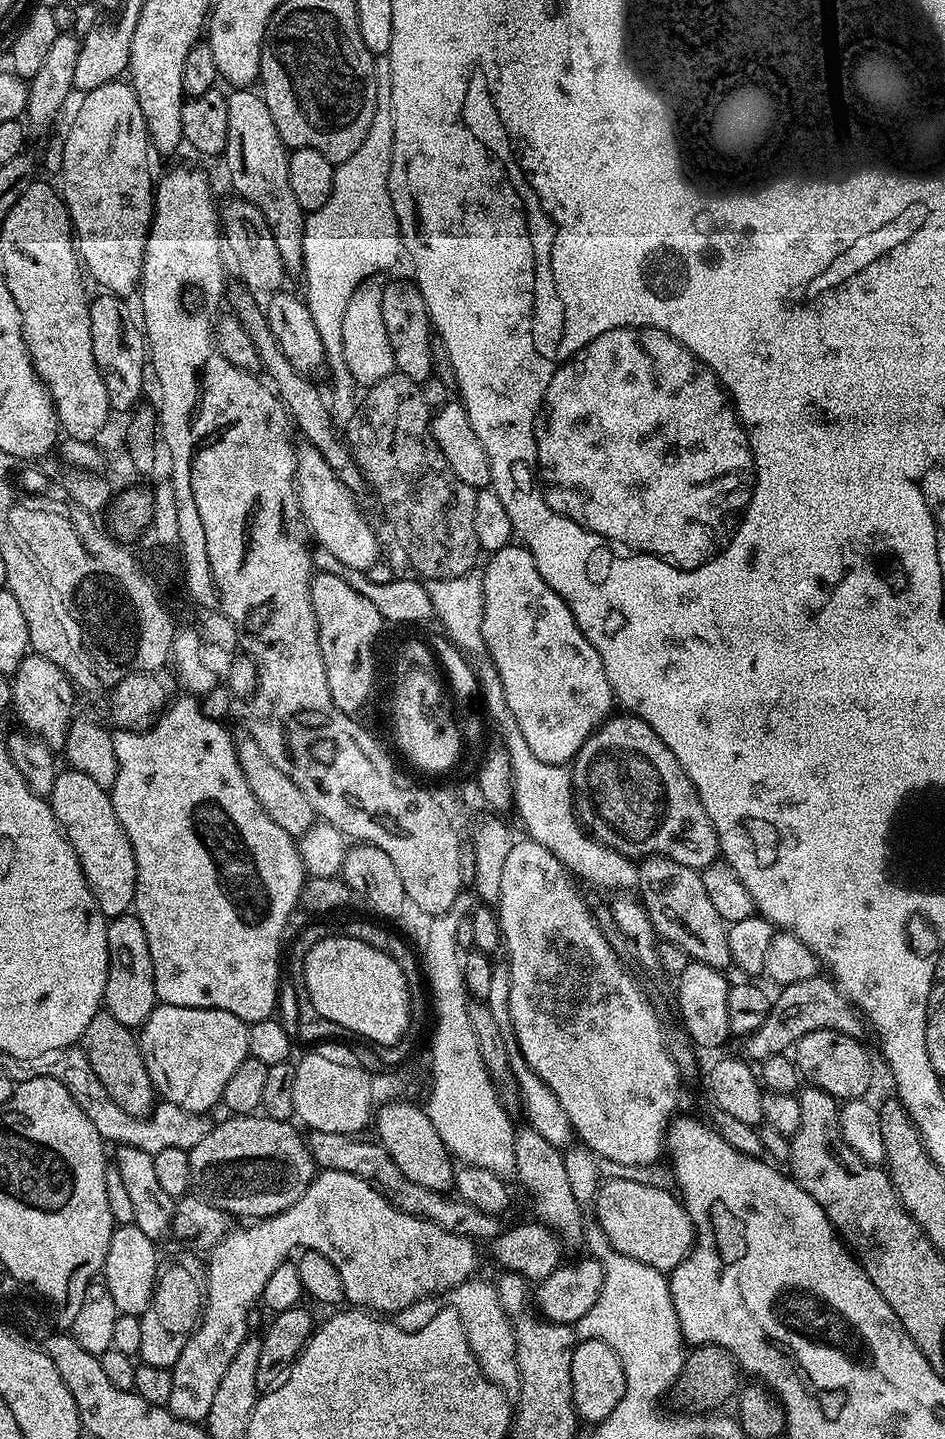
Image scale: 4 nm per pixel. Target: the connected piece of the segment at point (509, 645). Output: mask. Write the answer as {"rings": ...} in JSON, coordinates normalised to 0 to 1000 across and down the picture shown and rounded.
{"rings":[[[543,377],[537,378],[531,382],[520,384],[515,389],[516,393],[510,395],[513,417],[510,427],[510,443],[513,444],[514,452],[517,452],[517,456],[527,466],[527,471],[531,474],[531,479],[535,482],[535,491],[540,491],[540,496],[544,496],[544,502],[548,505],[548,507],[552,507],[552,513],[557,513],[557,518],[561,518],[561,521],[565,521],[565,527],[574,527],[574,530],[579,531],[600,532],[610,527],[612,521],[618,518],[620,513],[624,513],[624,510],[631,508],[650,495],[648,493],[648,489],[650,490],[648,477],[641,471],[637,457],[633,454],[633,452],[629,452],[629,449],[624,449],[624,446],[620,443],[620,441],[616,441],[612,432],[607,432],[607,429],[603,427],[603,421],[599,421],[597,416],[590,413],[586,413],[586,410],[582,410],[582,407],[578,407],[578,402],[574,402],[574,399],[569,399],[569,393],[559,381]]]}

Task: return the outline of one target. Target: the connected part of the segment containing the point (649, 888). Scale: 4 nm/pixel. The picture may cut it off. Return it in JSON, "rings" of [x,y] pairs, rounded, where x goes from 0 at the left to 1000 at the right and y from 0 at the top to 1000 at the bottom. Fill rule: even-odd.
{"rings":[[[683,595],[676,598],[675,603],[675,625],[681,629],[690,641],[690,647],[695,651],[705,655],[713,655],[713,657],[726,660],[729,668],[769,676],[776,672],[770,643],[751,628],[751,624],[743,616],[741,606],[704,595]]]}

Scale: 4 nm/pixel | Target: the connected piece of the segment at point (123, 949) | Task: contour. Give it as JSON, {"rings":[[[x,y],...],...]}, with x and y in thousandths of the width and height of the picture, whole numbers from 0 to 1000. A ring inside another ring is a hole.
{"rings":[[[143,635],[117,637],[114,641],[114,679],[109,700],[125,707],[129,713],[144,716],[154,710],[154,707],[159,707],[166,697],[163,669],[159,666],[159,655],[154,655],[150,641]]]}

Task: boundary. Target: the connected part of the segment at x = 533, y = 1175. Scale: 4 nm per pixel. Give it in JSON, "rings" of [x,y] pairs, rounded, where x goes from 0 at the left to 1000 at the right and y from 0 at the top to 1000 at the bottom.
{"rings":[[[558,782],[547,783],[545,785],[546,790],[544,791],[544,802],[546,803],[545,819],[550,819],[550,823],[557,828],[563,828],[563,839],[567,842],[566,847],[570,850],[576,851],[593,860],[598,865],[613,865],[618,860],[618,849],[619,843],[614,843],[616,839],[615,835],[607,833],[607,827],[603,827],[603,819],[599,819],[599,810],[597,810],[597,801],[592,798],[582,796],[582,794],[578,794],[578,791],[574,791],[574,788],[569,788],[569,785]]]}

